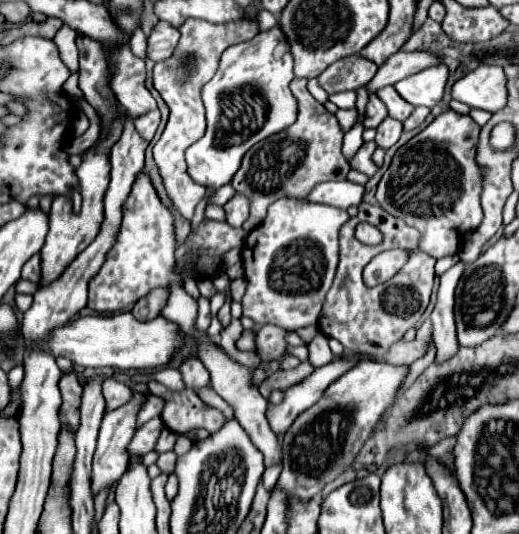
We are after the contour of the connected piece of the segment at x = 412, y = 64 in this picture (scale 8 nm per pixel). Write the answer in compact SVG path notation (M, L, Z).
M399 51L385 65L379 67L375 79L367 83L371 93L377 93L385 85L395 85L397 81L415 75L431 65L441 65L441 57L431 51Z

